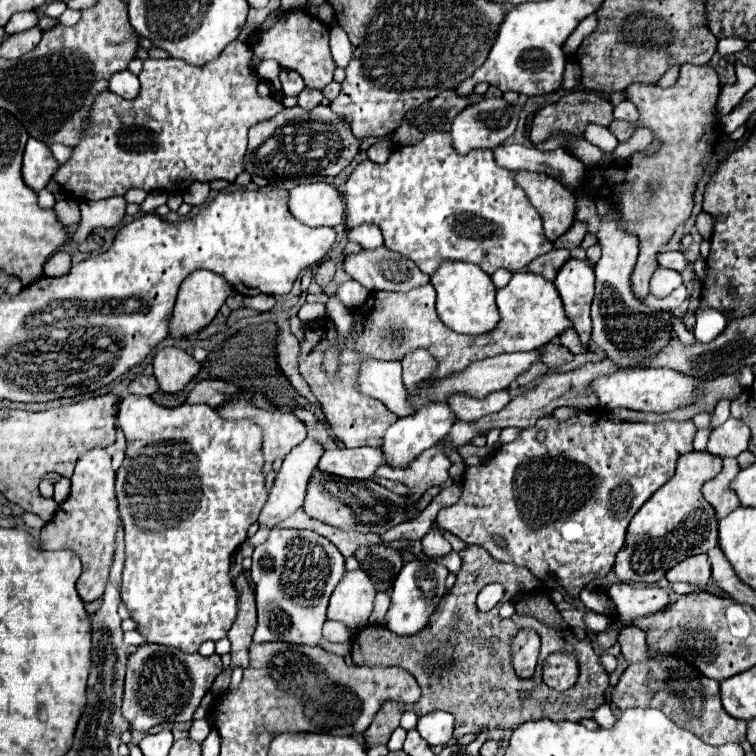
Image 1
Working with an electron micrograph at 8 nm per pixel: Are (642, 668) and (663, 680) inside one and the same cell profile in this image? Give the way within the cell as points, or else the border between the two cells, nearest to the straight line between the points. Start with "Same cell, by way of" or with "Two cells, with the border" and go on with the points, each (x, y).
Same cell, by way of (653, 665)

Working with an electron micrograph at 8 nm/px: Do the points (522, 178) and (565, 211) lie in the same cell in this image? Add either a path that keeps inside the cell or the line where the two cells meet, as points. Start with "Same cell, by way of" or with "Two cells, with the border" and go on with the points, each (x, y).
Same cell, by way of (553, 208)

